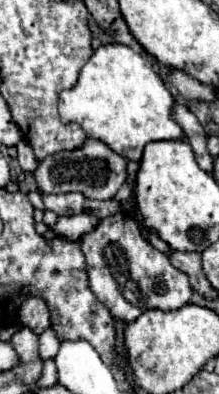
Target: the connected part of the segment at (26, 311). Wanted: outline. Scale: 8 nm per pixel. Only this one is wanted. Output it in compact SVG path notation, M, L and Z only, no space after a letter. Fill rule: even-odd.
M27 296L19 308L19 324L29 326L35 334L41 334L51 324L47 302L39 296Z

